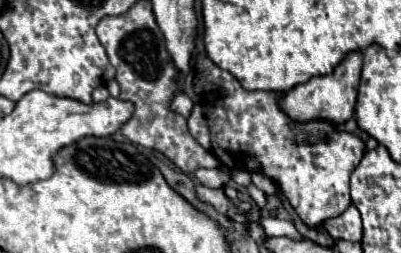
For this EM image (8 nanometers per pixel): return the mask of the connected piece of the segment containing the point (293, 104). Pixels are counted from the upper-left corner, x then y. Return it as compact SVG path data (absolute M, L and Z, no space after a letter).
M352 51L330 75L312 77L308 83L296 85L292 91L288 91L280 101L280 109L284 109L284 113L288 113L294 121L326 119L338 125L346 123L354 115L360 85L360 69L362 69L362 51Z

